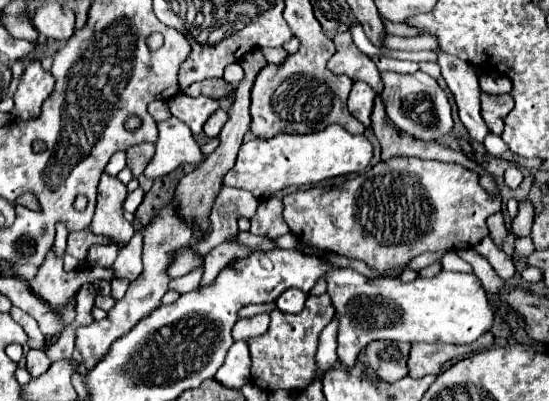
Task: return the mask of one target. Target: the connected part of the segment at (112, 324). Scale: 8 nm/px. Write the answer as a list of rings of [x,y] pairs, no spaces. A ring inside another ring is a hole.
[[[170,203],[168,207],[164,207],[156,221],[152,221],[146,231],[144,231],[144,251],[142,251],[142,261],[144,261],[144,271],[140,275],[140,281],[132,281],[126,295],[122,299],[116,301],[116,305],[108,311],[108,315],[100,321],[94,321],[88,327],[80,327],[76,333],[76,347],[80,349],[82,357],[84,357],[84,365],[86,369],[90,369],[96,361],[100,361],[100,357],[110,349],[112,341],[116,341],[118,337],[122,337],[124,333],[128,333],[140,319],[144,319],[150,311],[154,311],[160,305],[160,299],[164,297],[164,293],[168,291],[168,265],[174,263],[174,257],[180,249],[188,247],[192,243],[192,229],[188,223],[184,223],[174,209],[174,203]]]

